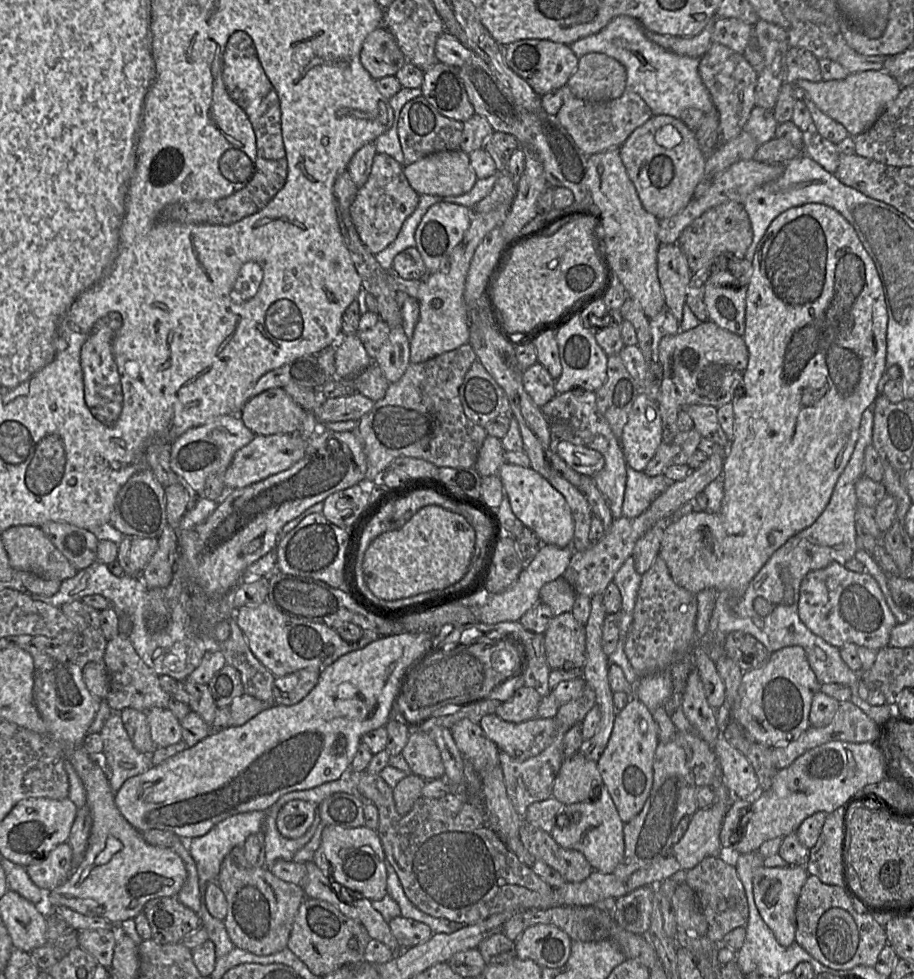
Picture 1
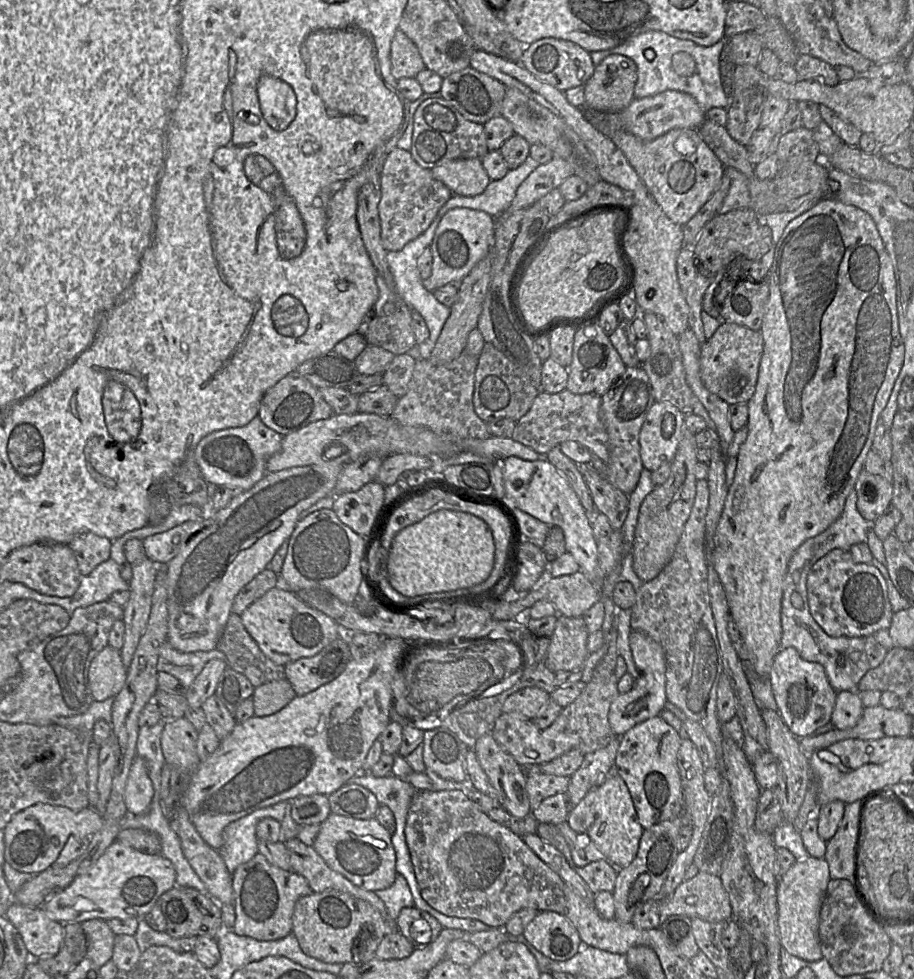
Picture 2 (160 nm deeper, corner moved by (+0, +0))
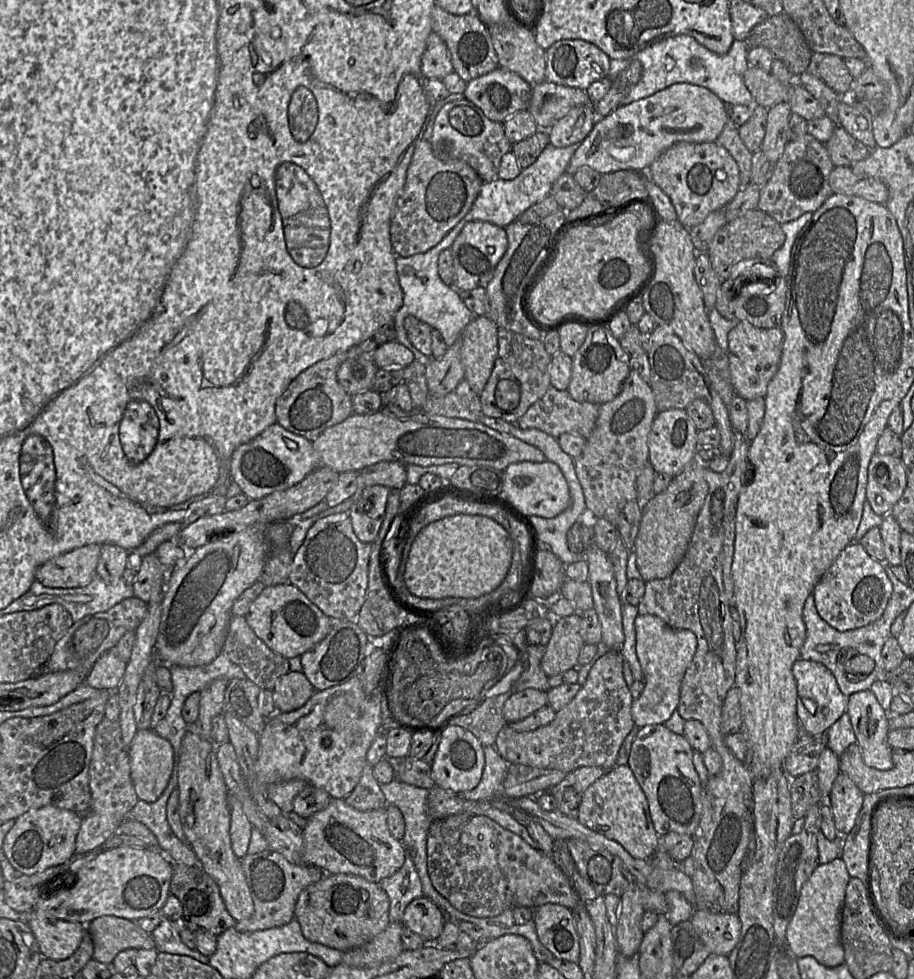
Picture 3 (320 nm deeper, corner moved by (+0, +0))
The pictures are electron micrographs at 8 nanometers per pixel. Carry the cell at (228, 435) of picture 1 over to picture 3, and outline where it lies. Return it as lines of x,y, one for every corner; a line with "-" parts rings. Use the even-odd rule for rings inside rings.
275,423
252,441
240,445
230,459
231,482
235,482
249,500
258,500
276,491
286,490
301,482
309,473
320,467
320,457
312,442

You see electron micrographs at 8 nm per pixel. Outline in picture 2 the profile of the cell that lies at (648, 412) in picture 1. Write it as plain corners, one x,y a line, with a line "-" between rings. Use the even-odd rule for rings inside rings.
654,402
639,434
643,467
655,471
665,463
672,463
684,432
683,414
667,402

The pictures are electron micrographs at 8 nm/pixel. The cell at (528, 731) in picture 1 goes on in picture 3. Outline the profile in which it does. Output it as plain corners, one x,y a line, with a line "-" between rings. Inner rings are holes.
608,650
590,669
575,697
554,719
532,731
519,732
505,725
497,734
494,747
509,764
522,764
566,773
583,766
610,770
616,765
619,748
634,727
631,706
634,698
623,676
623,657

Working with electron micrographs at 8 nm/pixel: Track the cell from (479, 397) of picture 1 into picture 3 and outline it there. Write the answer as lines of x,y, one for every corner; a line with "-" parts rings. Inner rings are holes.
498,328
498,355
491,375
479,395
483,415
517,424
551,386
551,360
552,356
546,351
542,340
530,339
505,328

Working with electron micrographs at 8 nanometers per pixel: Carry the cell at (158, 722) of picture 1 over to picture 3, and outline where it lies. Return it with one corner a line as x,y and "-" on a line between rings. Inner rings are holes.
188,731
182,742
178,765
179,815
187,843
195,852
201,867
217,883
227,911
238,922
248,919
254,912
254,903
244,871
233,852
230,839
231,815
228,805
229,792
215,754
215,744

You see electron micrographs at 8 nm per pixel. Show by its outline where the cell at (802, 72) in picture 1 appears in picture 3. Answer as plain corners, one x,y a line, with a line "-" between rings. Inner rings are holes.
813,53
807,73
822,80
829,88
841,95
852,95
854,81
844,60
826,53

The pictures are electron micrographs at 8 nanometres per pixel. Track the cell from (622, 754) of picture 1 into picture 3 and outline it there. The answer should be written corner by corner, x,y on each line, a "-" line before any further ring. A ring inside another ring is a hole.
663,724
639,729
632,743
627,765
642,788
649,812
659,836
676,832
693,836
702,814
702,783
693,765
694,749
685,737
675,734

